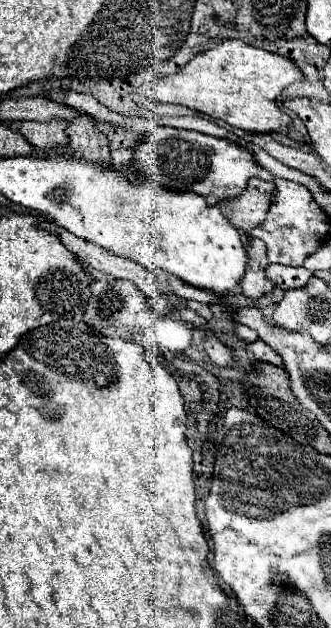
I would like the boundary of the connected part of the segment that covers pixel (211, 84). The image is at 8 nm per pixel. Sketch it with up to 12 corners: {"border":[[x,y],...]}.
{"border":[[224,40],[142,84],[246,132],[276,132],[302,72],[280,54]]}

